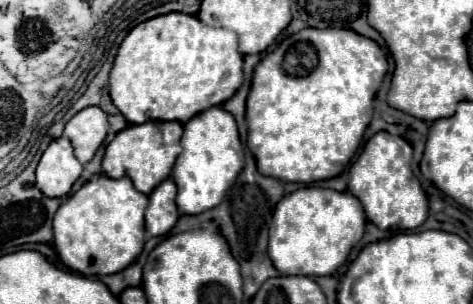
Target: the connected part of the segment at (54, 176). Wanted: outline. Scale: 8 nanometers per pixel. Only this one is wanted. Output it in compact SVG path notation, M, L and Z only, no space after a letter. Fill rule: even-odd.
M65 136L55 138L37 164L37 188L49 198L67 196L81 172L83 164L75 158L71 142Z

